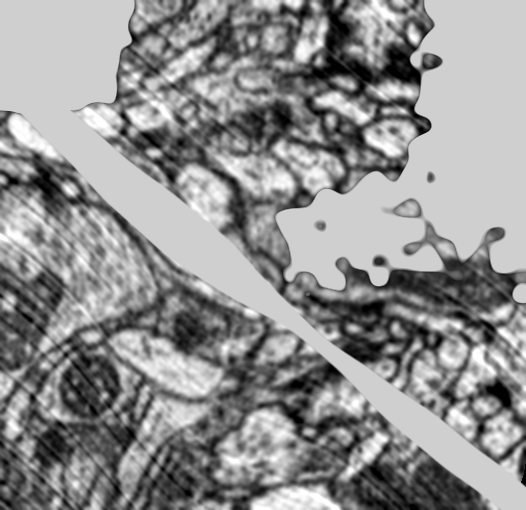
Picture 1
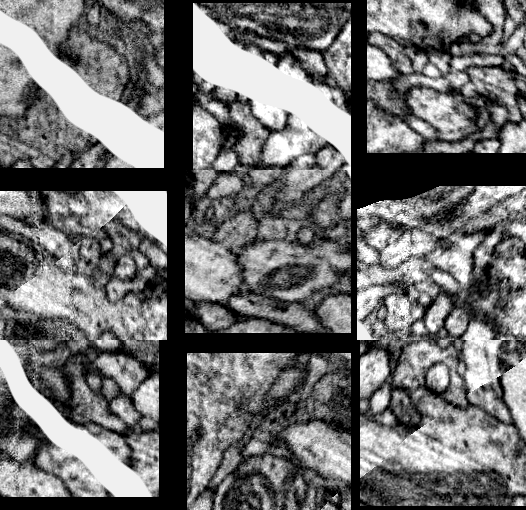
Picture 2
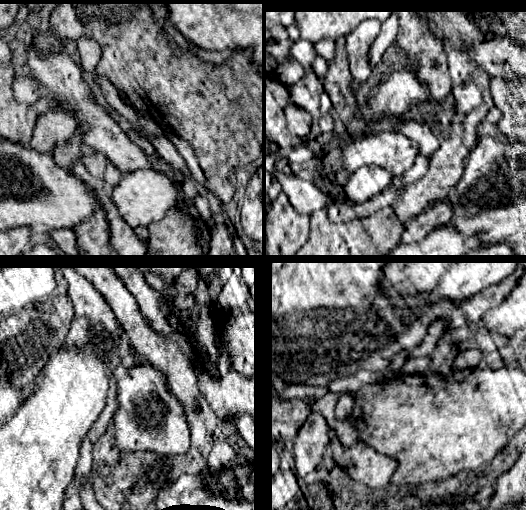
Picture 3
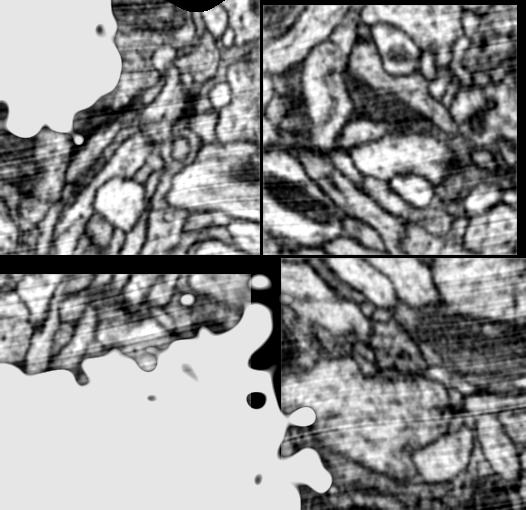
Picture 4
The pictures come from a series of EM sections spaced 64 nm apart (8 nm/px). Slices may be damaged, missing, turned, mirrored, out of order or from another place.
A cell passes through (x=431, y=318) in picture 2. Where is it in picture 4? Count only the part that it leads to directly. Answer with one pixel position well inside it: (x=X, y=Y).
(x=272, y=194)

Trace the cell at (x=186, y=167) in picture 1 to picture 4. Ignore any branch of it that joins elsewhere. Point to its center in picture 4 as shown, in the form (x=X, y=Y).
(x=296, y=283)

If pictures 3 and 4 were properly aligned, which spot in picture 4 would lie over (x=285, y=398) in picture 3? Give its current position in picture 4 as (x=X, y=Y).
(x=515, y=396)

